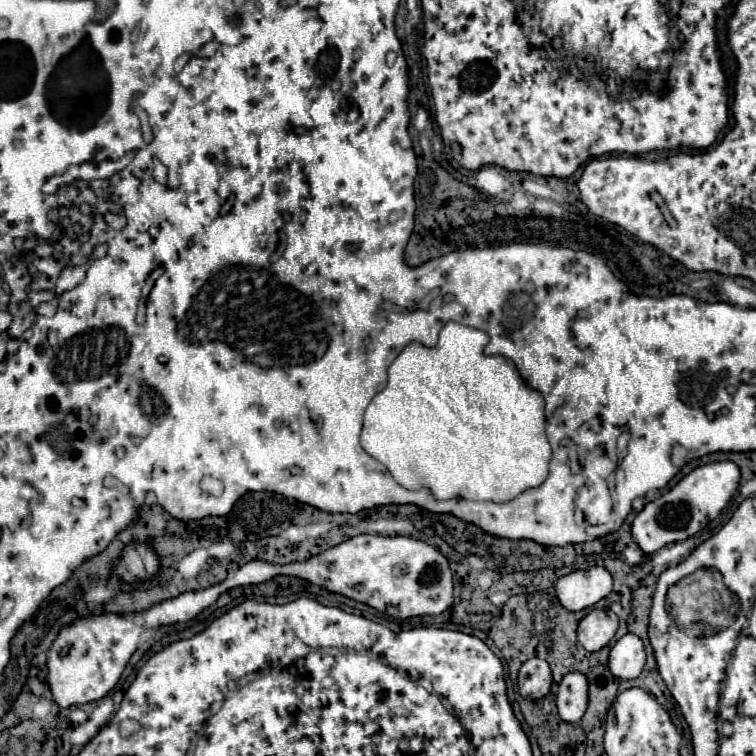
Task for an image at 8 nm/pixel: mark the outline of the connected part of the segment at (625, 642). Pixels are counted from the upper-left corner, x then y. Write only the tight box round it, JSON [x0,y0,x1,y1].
[609,634,645,680]

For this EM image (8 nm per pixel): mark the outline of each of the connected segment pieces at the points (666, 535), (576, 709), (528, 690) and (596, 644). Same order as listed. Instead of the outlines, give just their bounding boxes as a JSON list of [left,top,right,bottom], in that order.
[[633,462,739,554],[557,672,587,722],[519,658,553,700],[577,608,619,652]]

